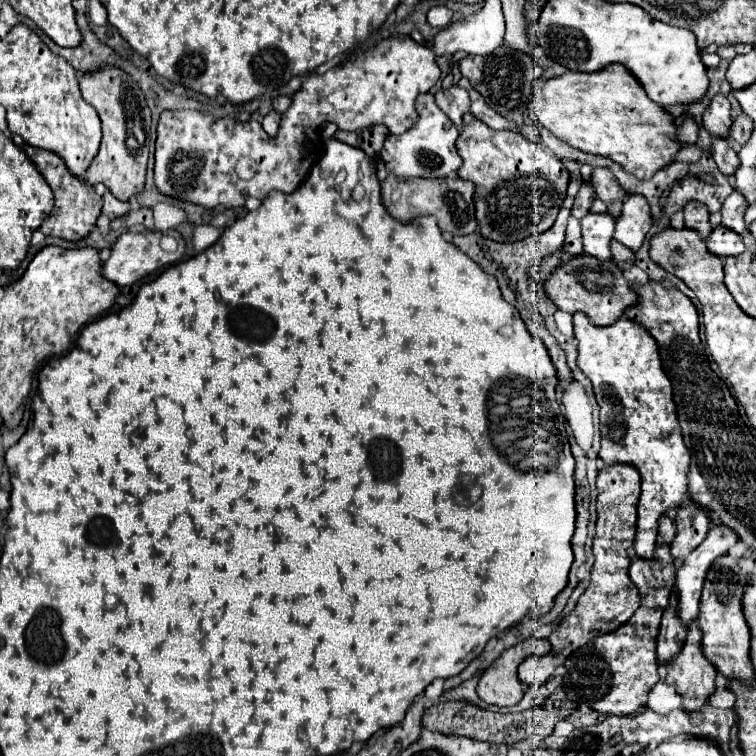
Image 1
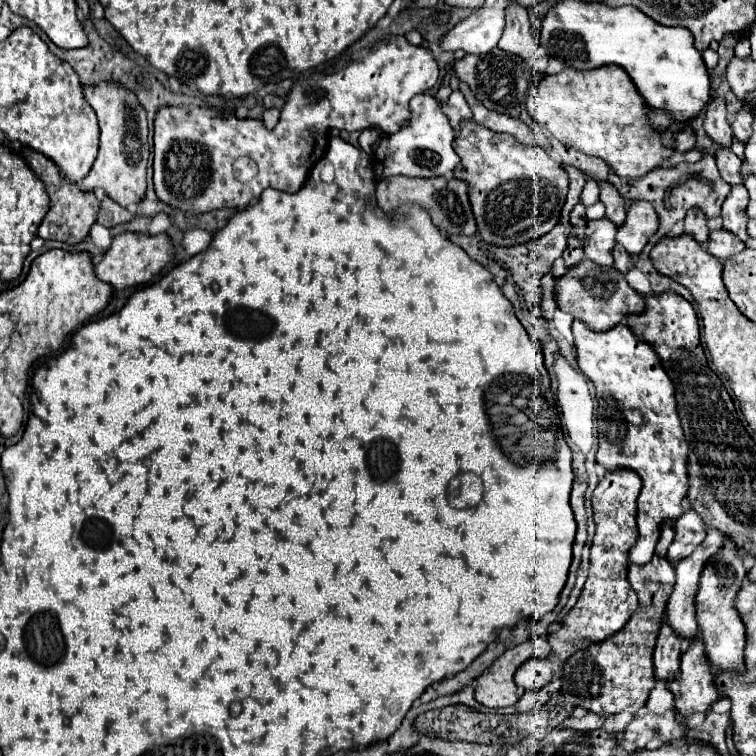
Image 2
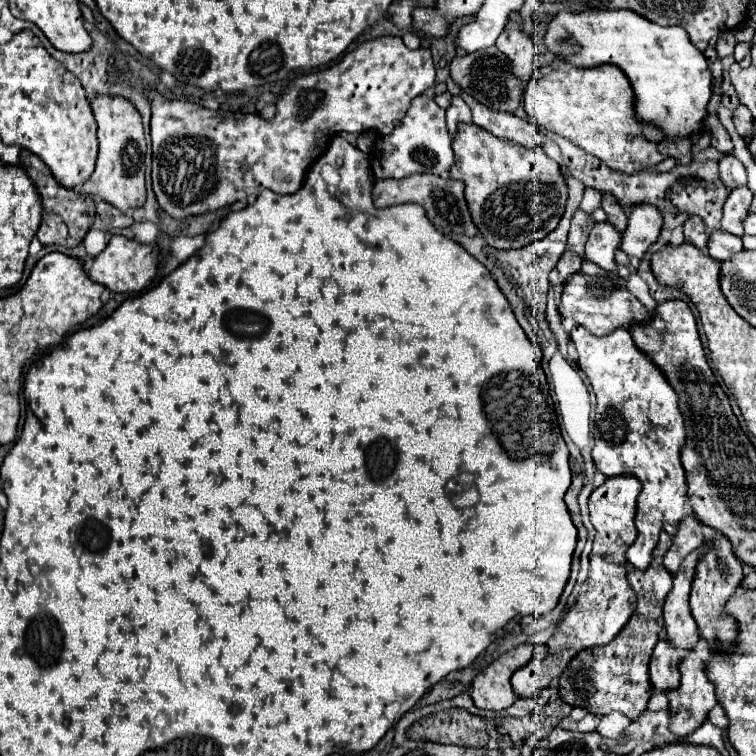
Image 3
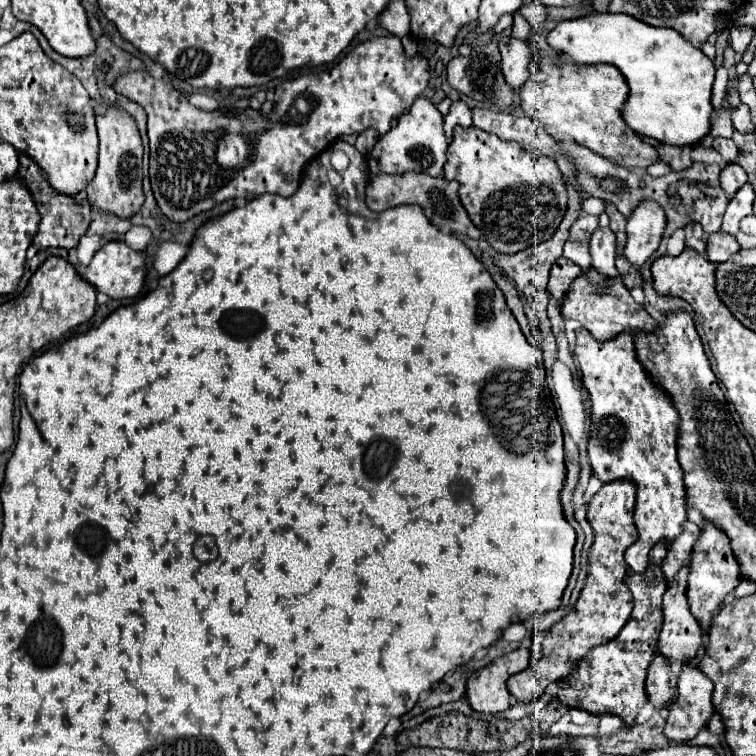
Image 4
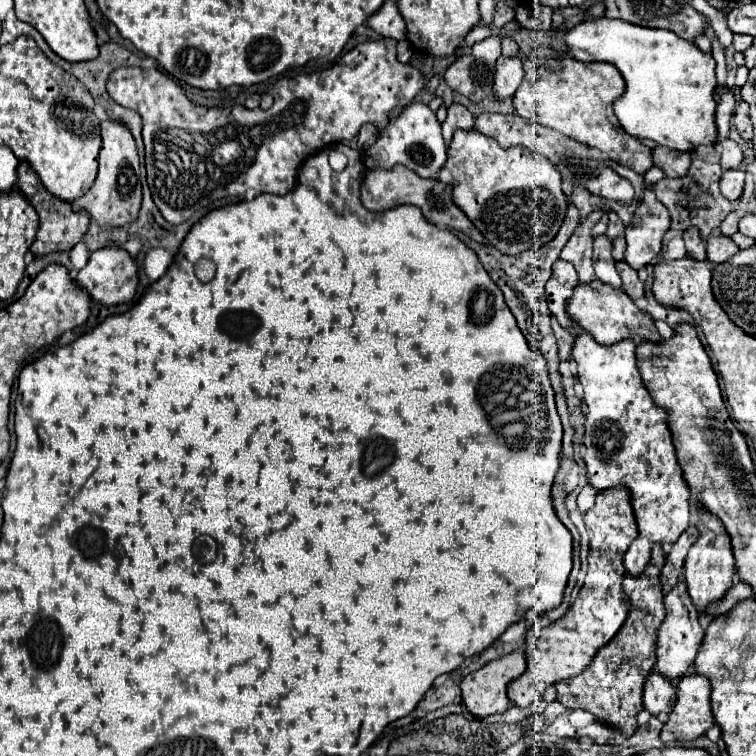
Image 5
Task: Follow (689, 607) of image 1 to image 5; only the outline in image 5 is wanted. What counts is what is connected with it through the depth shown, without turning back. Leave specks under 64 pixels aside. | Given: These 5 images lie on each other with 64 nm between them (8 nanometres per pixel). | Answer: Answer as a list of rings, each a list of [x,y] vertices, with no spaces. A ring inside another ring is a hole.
[[[678,580],[678,584],[664,594],[664,606],[666,606],[666,618],[662,622],[662,626],[658,628],[658,644],[656,644],[656,670],[660,674],[664,674],[670,680],[676,680],[680,676],[684,676],[688,672],[688,668],[692,666],[700,644],[704,640],[704,628],[700,626],[700,614],[696,612],[688,592],[686,592],[686,584],[684,580]]]

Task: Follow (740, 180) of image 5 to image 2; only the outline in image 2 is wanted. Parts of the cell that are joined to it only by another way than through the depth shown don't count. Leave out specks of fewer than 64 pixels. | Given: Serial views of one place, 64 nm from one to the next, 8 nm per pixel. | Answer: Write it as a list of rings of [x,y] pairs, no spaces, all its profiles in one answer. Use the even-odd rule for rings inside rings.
[[[718,148],[716,150],[716,164],[718,164],[722,178],[728,184],[740,184],[740,164],[742,164],[742,160],[730,148]]]

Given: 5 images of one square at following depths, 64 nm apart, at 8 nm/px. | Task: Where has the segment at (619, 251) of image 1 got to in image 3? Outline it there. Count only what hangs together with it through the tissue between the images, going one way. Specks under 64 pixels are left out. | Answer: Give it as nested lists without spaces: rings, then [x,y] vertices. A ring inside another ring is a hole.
[[[616,250],[616,266],[618,266],[618,274],[622,276],[622,278],[628,278],[628,274],[630,274],[630,258],[628,258],[628,254],[624,252],[624,250]]]

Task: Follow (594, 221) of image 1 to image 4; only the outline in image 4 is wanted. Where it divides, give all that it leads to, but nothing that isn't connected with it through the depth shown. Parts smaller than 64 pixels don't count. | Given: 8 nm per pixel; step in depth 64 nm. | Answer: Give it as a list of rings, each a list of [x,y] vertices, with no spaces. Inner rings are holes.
[[[596,228],[592,238],[590,238],[590,256],[592,256],[592,266],[604,274],[604,276],[618,276],[618,270],[614,266],[616,260],[616,234],[610,228]]]

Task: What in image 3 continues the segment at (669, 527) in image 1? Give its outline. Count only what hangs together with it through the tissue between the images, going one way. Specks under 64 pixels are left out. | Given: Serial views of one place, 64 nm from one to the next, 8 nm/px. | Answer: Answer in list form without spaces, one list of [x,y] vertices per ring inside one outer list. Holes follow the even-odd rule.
[[[668,532],[660,534],[660,542],[654,548],[652,562],[646,570],[634,568],[628,572],[628,582],[636,590],[638,606],[634,616],[628,620],[628,624],[618,632],[618,636],[608,642],[606,646],[586,648],[576,658],[570,660],[570,664],[564,668],[562,676],[558,678],[560,696],[570,706],[586,708],[588,712],[596,716],[604,716],[610,710],[620,710],[630,720],[636,720],[648,704],[648,698],[652,696],[652,682],[650,682],[650,658],[656,642],[660,640],[662,632],[662,606],[672,590],[672,574],[662,566],[664,552],[672,544],[672,538]]]

